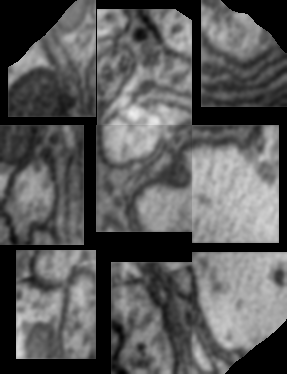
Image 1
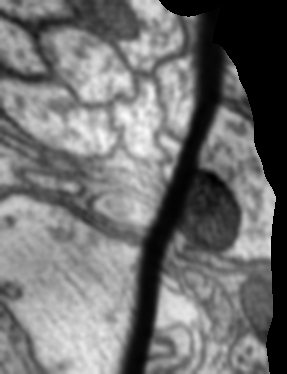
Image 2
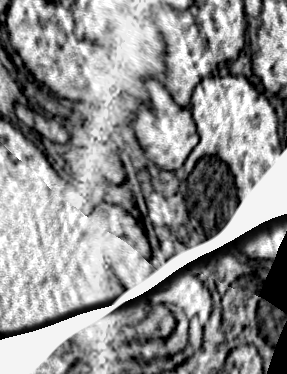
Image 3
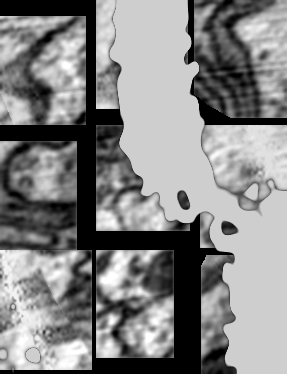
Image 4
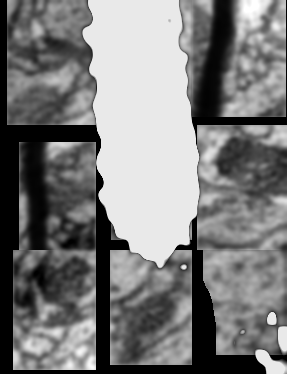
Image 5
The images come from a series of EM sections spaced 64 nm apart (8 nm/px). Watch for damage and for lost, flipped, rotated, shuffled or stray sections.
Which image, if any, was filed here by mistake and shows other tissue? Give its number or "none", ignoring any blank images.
5

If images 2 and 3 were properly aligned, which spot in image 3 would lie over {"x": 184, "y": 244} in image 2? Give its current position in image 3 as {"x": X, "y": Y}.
{"x": 182, "y": 228}

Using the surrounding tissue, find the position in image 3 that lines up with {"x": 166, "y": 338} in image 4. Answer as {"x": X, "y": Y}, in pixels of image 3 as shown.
{"x": 84, "y": 1}

